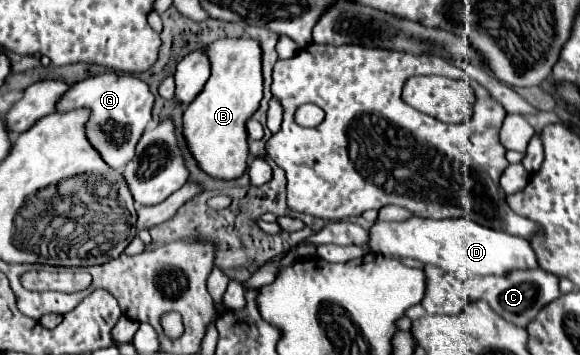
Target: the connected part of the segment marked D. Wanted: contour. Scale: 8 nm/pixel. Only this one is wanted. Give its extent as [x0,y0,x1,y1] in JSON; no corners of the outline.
[317,216,537,280]

